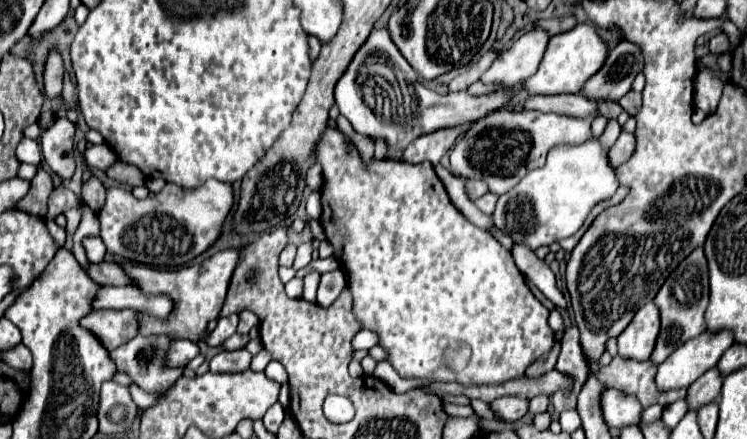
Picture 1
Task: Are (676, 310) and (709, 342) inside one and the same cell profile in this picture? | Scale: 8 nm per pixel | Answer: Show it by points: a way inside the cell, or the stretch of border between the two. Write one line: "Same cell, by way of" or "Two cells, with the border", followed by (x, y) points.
Two cells, with the border (658, 366), (669, 355), (672, 355), (675, 349), (684, 345), (685, 341), (698, 337), (707, 330)

